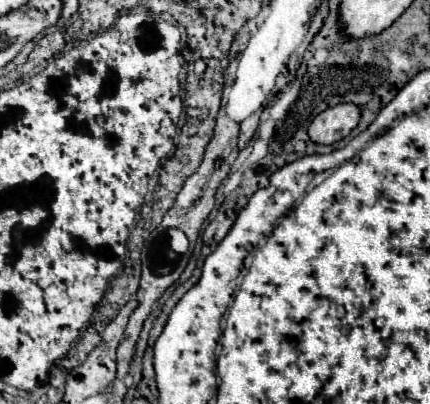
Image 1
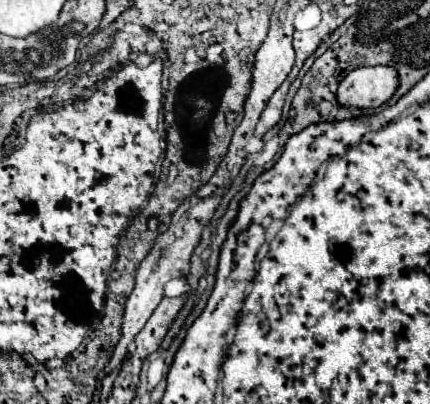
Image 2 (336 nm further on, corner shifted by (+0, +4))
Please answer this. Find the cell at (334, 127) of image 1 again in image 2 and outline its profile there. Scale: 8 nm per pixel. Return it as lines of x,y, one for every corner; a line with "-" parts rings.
374,66
352,70
336,90
336,100
346,108
378,108
398,88
398,74
394,68

